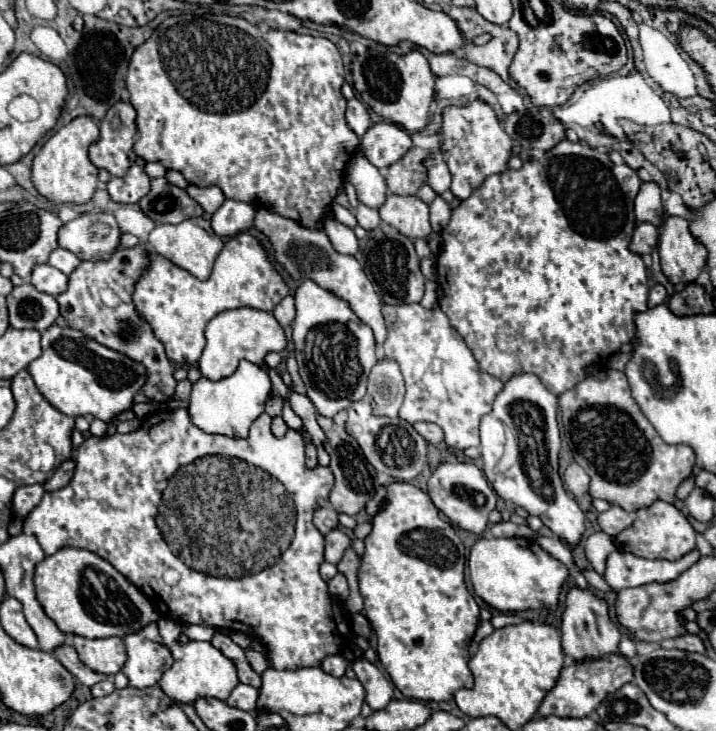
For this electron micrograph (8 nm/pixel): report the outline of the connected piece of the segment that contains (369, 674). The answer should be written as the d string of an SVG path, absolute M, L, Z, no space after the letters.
M364 657L356 659L352 663L352 669L358 677L358 681L364 685L366 689L366 703L374 709L374 711L380 711L384 709L392 697L394 697L394 689L392 689L392 683L382 675L382 671L372 665L370 661L366 661Z

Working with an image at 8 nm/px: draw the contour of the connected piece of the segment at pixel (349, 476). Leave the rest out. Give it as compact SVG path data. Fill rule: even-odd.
M318 417L318 423L320 427L326 431L326 443L324 443L324 449L328 451L328 455L332 457L332 463L330 463L330 469L336 477L336 483L334 483L334 489L330 493L330 503L332 507L338 511L338 513L348 513L348 515L356 515L358 511L364 509L364 503L374 497L376 493L376 485L374 485L374 477L372 477L372 467L370 463L366 461L360 445L354 441L354 437L350 437L346 433L344 427L338 427L334 425L332 419L328 417Z

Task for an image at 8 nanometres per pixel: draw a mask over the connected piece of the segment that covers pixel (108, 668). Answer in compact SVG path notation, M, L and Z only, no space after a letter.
M74 635L70 641L80 657L80 661L104 675L114 675L122 669L126 661L126 647L122 637L106 637L106 639L86 639Z

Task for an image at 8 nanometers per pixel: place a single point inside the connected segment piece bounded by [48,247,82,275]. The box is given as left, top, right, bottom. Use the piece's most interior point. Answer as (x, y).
(62, 259)

